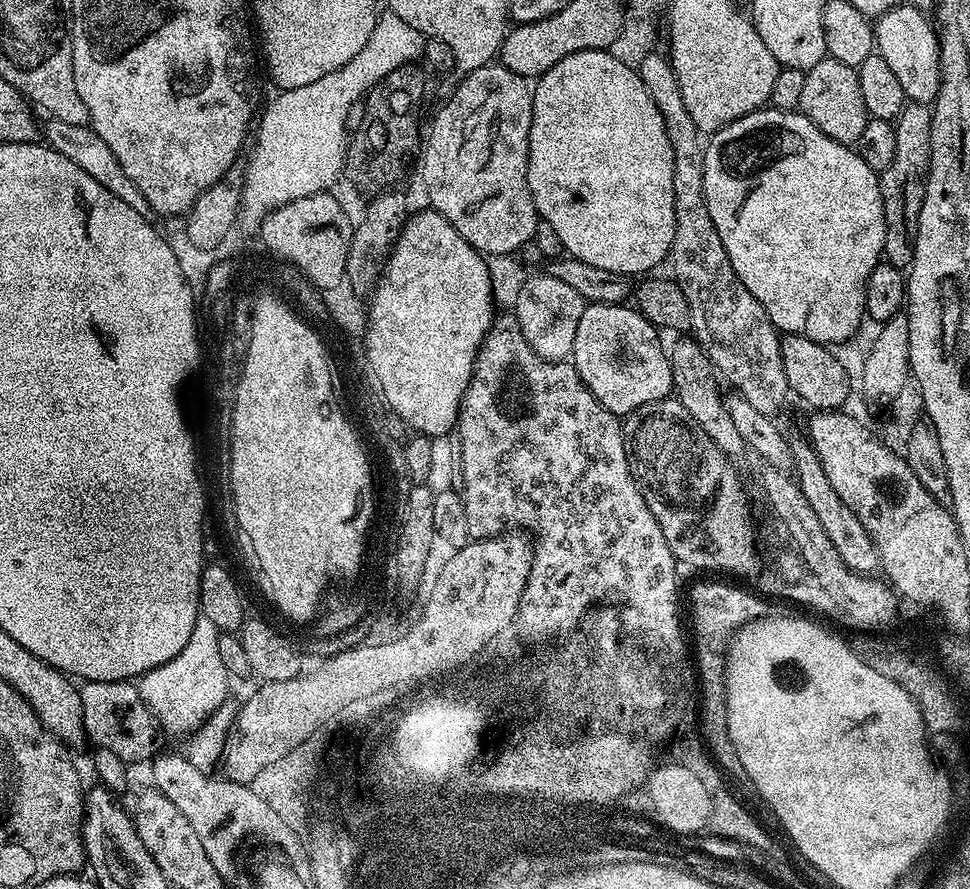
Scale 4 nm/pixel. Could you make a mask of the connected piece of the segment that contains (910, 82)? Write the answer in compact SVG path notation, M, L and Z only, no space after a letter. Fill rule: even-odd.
M906 2L897 3L874 24L874 48L894 70L905 97L917 104L931 105L940 89L940 37L933 21L923 11Z

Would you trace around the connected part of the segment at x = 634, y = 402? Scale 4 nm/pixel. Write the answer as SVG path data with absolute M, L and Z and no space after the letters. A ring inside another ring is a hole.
M588 304L575 331L570 362L600 405L625 418L647 403L673 395L672 362L663 353L658 328L635 307L622 304Z

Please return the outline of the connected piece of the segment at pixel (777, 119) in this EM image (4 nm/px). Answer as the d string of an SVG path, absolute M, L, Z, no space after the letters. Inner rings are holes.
M765 106L711 133L709 140L712 141L709 144L707 141L703 149L706 206L709 207L711 221L714 222L714 227L722 238L722 245L726 248L730 263L734 266L734 271L741 278L743 285L762 304L766 314L769 315L770 322L781 333L793 332L825 346L837 346L836 344L842 343L843 340L850 339L859 330L860 323L865 323L866 282L877 264L881 263L886 242L886 218L880 193L880 177L877 172L870 166L866 166L866 162L860 157L855 147L822 134L822 130L818 130L818 126L814 126L814 122L810 122L810 118L806 118L799 110L783 112L777 108Z

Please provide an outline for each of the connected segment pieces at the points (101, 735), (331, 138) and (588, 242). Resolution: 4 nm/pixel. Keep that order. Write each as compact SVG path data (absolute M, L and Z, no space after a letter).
M85 681L80 687L85 737L96 748L111 750L127 764L153 757L154 740L158 725L154 715L140 698L139 687L131 681Z
M374 36L366 38L366 46L358 50L358 54L346 66L338 70L330 70L326 78L318 78L318 82L310 82L310 86L298 86L297 88L285 88L268 104L268 109L259 117L263 131L260 136L260 145L256 151L256 159L252 164L249 177L247 201L253 208L267 208L270 204L276 204L288 197L306 198L310 194L318 194L335 189L336 179L340 176L340 170L346 164L346 155L350 146L350 129L347 126L347 111L352 103L361 102L367 97L372 87L386 74L395 70L396 64L400 64L402 58L390 56L388 52L368 52L368 48L374 48L374 42L390 42L390 40L374 40Z
M584 49L559 58L554 66L544 72L544 82L536 95L536 123L532 129L532 166L531 182L534 190L534 206L537 217L554 229L554 234L562 242L565 253L571 259L590 262L601 270L615 272L618 276L635 278L639 272L651 273L660 263L669 259L675 236L675 192L674 192L674 150L667 137L666 122L644 84L639 71L624 60L615 56L615 51Z

